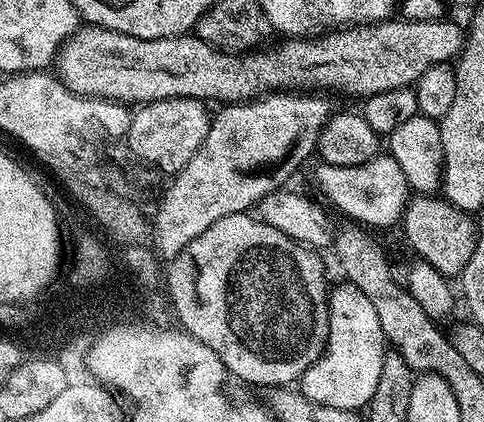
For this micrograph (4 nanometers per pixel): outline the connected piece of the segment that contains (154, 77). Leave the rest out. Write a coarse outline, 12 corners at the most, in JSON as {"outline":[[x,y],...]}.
{"outline":[[449,19],[378,21],[245,59],[195,35],[82,27],[54,62],[132,107],[336,86],[366,98],[455,62]]}

